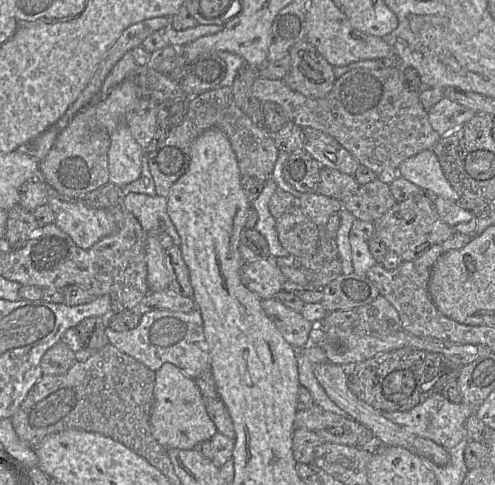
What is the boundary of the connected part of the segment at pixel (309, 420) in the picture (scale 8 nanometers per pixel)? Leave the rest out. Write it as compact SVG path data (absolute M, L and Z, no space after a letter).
M316 404L306 410L297 411L294 428L313 431L324 443L346 446L363 445L374 436L368 428L356 420L327 411Z

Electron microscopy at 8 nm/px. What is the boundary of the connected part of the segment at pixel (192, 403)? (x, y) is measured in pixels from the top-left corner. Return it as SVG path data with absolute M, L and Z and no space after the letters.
M164 363L155 372L150 427L155 439L166 449L194 449L197 444L210 440L217 433L216 425L206 411L204 396L194 379L172 363Z

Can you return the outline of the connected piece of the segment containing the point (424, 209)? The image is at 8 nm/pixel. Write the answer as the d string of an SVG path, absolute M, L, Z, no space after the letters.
M426 192L413 195L407 200L402 201L402 202L396 202L382 217L380 217L378 220L374 222L374 227L375 227L375 238L377 238L386 247L388 251L392 251L395 254L397 254L402 259L402 261L412 261L412 260L419 258L430 247L450 239L451 236L454 234L452 229L440 218L435 207L433 206L433 198Z

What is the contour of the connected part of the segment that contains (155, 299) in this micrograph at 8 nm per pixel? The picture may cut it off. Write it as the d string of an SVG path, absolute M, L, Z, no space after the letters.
M172 289L158 292L149 292L131 311L143 315L153 310L170 310L179 312L190 312L196 307L192 297L186 297Z

